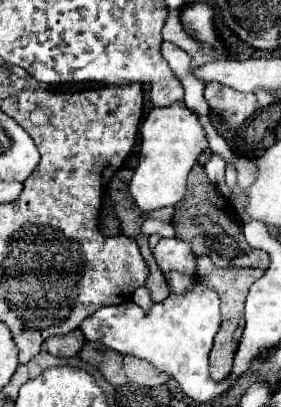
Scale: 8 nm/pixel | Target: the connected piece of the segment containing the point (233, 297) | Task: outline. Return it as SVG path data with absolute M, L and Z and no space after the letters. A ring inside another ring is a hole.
M201 255L199 257L199 275L201 279L219 293L219 299L221 299L221 315L223 315L223 321L221 321L221 329L215 337L215 345L213 345L213 351L211 351L211 377L215 381L221 381L227 377L227 373L231 371L231 363L233 363L233 353L239 345L239 339L241 339L241 333L243 333L243 325L245 325L244 319L244 305L248 291L251 287L251 283L255 283L255 279L259 279L265 271L263 269L253 269L253 267L229 267L229 269L223 269L223 267L215 267L213 261L207 257L207 255Z

